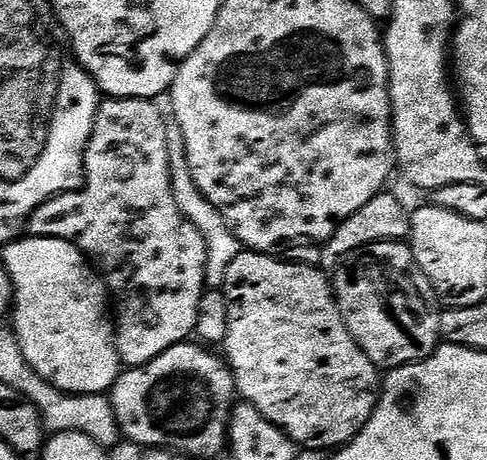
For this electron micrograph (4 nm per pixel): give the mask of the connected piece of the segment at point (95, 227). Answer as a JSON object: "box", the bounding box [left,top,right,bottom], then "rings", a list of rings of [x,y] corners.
{"box":[26,97,207,367],"rings":[[[137,97],[104,100],[95,116],[83,156],[83,171],[83,188],[73,193],[58,193],[41,203],[27,221],[26,232],[32,237],[60,237],[85,254],[99,270],[113,298],[115,346],[119,348],[120,362],[127,367],[148,365],[157,355],[184,344],[194,334],[197,307],[207,283],[205,239],[201,231],[181,215],[181,207],[177,207],[177,199],[173,199],[167,121],[158,104]]]}

